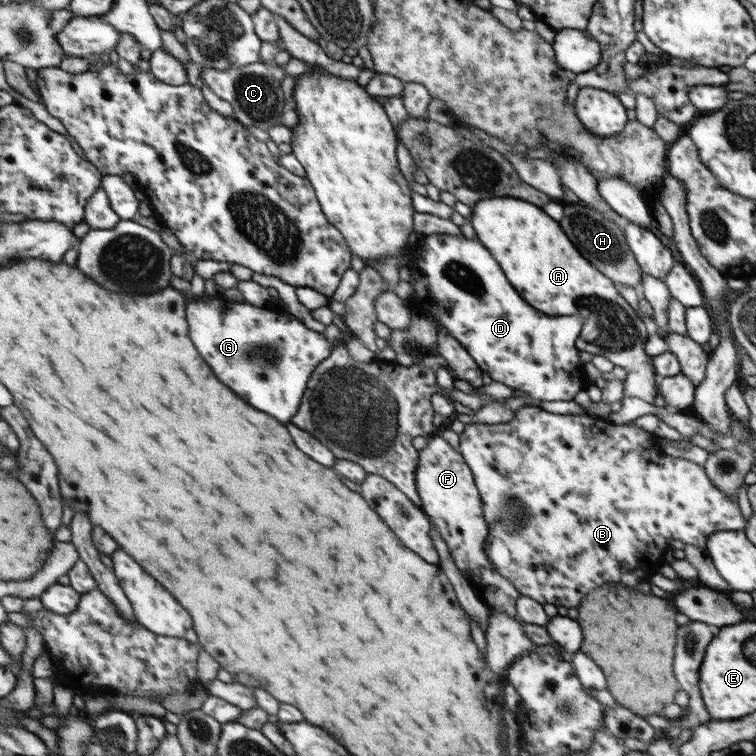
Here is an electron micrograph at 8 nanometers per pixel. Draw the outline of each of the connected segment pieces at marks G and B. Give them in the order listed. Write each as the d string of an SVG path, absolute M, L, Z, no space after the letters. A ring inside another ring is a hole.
M195 297L188 304L188 320L190 330L194 330L194 346L202 350L202 358L214 366L214 374L226 382L226 386L234 386L250 406L274 414L280 422L288 422L300 400L308 388L308 382L314 370L325 358L332 353L332 342L318 331L310 330L300 319L296 319L288 312L270 312L270 309L256 308L252 304L234 304L233 301L224 302L215 297Z
M524 405L514 411L512 420L506 423L492 424L466 423L465 430L459 435L460 452L468 467L471 469L474 482L478 488L482 503L483 515L490 527L490 534L486 538L484 551L494 569L509 578L517 587L521 595L529 596L540 604L554 604L572 608L578 606L580 600L602 584L609 582L622 582L628 588L640 582L648 582L648 578L654 573L659 573L658 564L664 565L662 552L667 552L668 540L680 540L684 544L690 544L704 550L706 541L718 531L738 530L746 526L737 498L726 497L709 475L704 474L702 465L694 464L690 460L672 458L662 452L662 438L642 430L635 426L634 422L618 425L604 418L597 418L589 414L554 414L540 406Z

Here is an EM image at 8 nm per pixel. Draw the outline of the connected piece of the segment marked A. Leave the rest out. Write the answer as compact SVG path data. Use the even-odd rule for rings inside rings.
M502 197L479 200L476 205L472 205L472 214L468 221L472 223L478 240L486 247L490 246L490 254L494 254L494 258L502 262L502 270L506 270L508 282L530 306L550 316L580 316L582 330L577 340L578 350L593 355L607 355L610 362L615 366L622 366L628 374L624 380L624 397L634 396L654 405L658 376L655 374L652 358L644 352L644 346L649 341L644 322L632 306L626 304L624 298L614 290L614 282L574 248L574 244L568 240L556 220L552 220L534 204L518 198Z

